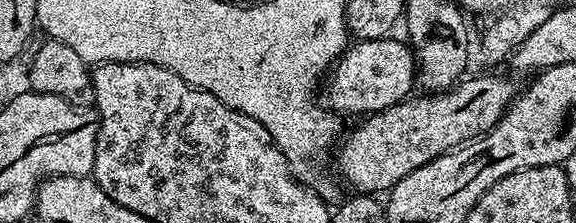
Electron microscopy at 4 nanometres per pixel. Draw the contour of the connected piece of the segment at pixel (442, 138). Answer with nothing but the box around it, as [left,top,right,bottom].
[335,77,518,195]

